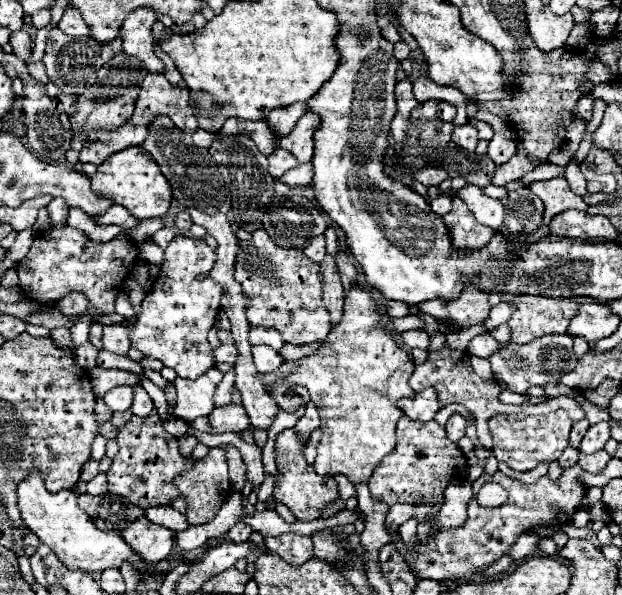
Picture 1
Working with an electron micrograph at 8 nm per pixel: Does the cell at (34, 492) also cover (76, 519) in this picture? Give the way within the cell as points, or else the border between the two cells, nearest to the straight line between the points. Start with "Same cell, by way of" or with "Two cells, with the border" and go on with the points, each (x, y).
Same cell, by way of (53, 508)

